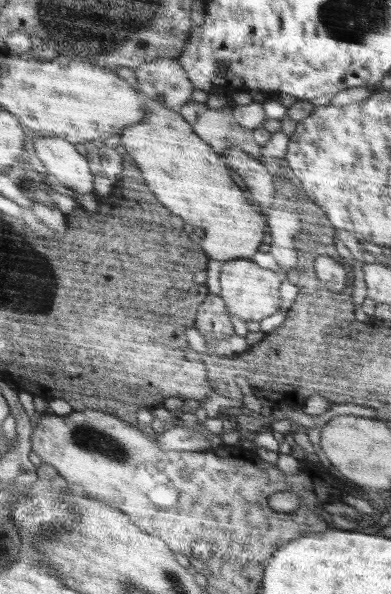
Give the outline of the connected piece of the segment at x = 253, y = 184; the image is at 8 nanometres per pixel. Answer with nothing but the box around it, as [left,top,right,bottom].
[221,147,276,208]

